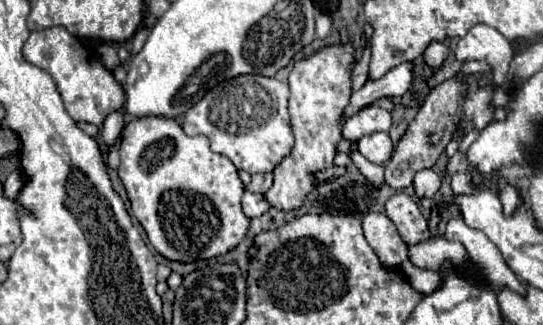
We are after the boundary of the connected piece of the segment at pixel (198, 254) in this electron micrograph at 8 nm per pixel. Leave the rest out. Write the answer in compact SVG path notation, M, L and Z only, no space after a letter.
M133 118L121 134L121 164L117 174L127 190L131 212L143 226L151 246L171 262L189 264L223 256L237 248L247 236L249 218L241 210L245 186L239 178L239 170L229 158L211 152L207 136L187 136L173 118Z

